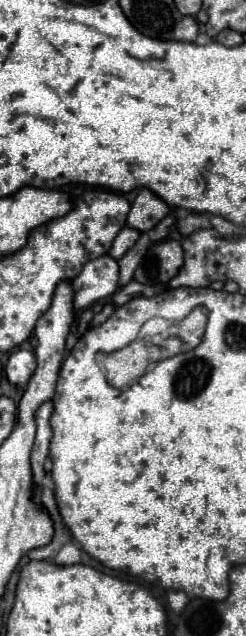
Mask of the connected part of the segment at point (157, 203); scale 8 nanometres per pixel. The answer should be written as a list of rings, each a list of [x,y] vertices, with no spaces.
[[[142,188],[128,212],[126,224],[128,228],[134,228],[138,232],[148,232],[168,214],[170,214],[168,204],[164,204],[164,200],[160,200],[148,188]]]

